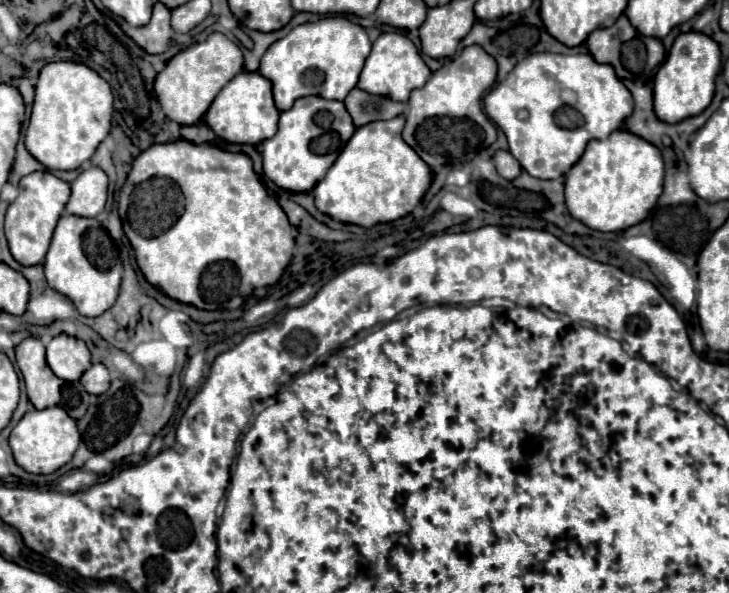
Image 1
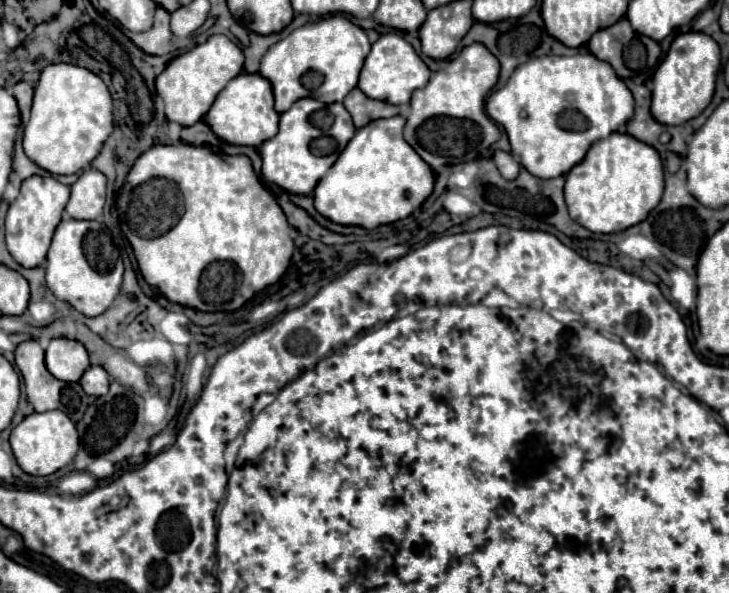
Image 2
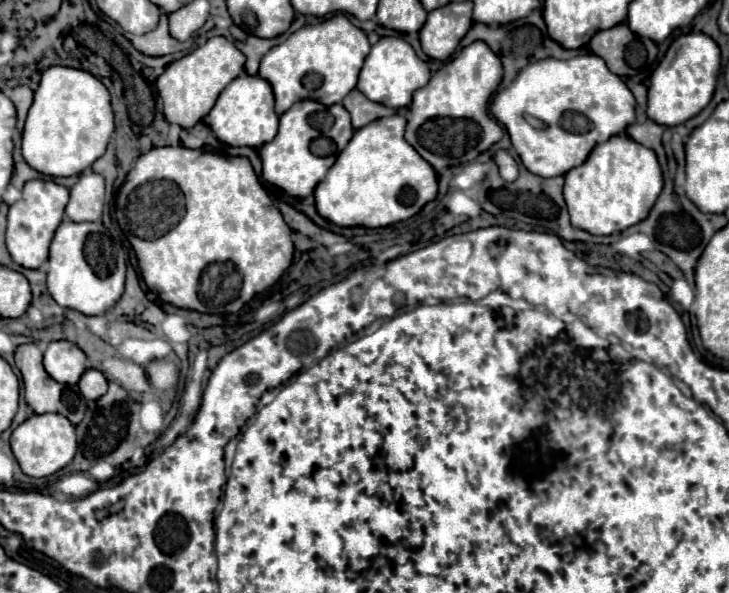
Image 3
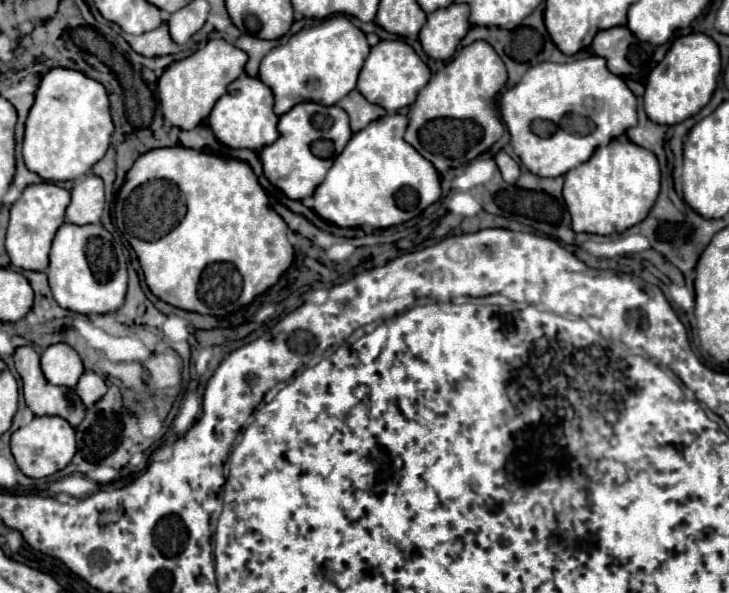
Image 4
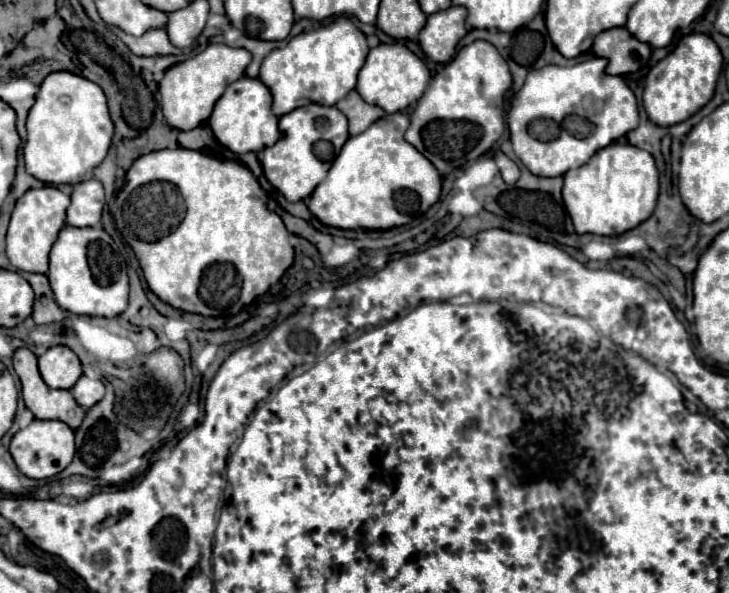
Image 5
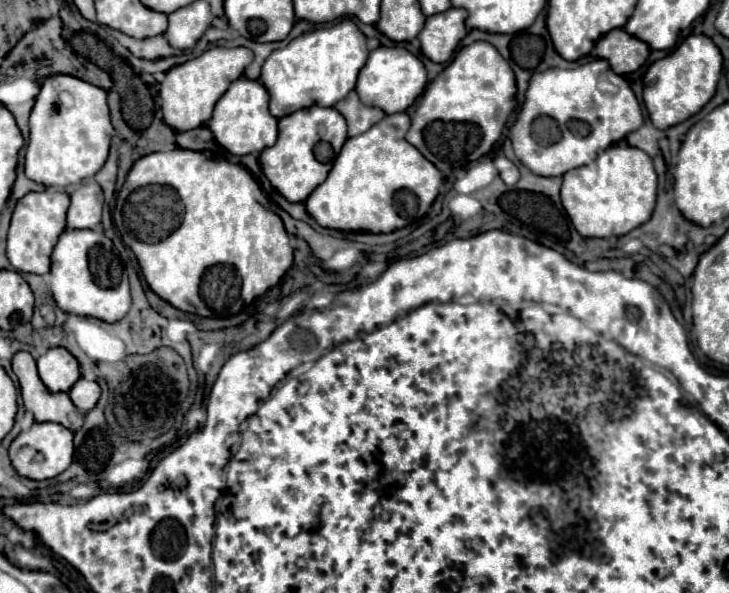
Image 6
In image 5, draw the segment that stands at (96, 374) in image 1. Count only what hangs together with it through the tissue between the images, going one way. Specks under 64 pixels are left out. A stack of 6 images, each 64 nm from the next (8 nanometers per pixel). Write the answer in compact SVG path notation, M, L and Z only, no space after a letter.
M82 376L74 386L72 386L72 394L76 398L76 402L88 410L92 408L98 400L102 400L104 396L104 384L102 380L92 380L88 376Z

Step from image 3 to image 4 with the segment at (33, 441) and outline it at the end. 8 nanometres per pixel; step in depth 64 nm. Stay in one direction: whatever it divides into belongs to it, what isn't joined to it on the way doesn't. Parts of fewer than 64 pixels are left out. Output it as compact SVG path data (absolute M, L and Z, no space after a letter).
M34 416L34 420L18 428L10 438L10 448L18 468L30 478L44 478L68 466L76 454L74 428L60 416Z

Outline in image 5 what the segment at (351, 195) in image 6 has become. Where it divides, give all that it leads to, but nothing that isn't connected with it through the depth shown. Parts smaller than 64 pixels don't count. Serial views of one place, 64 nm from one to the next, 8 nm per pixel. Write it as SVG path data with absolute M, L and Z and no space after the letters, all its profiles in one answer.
M402 112L376 120L360 136L350 136L322 184L310 198L310 212L328 226L344 230L388 230L408 224L440 198L442 178L430 160L424 160L404 140L408 116Z

